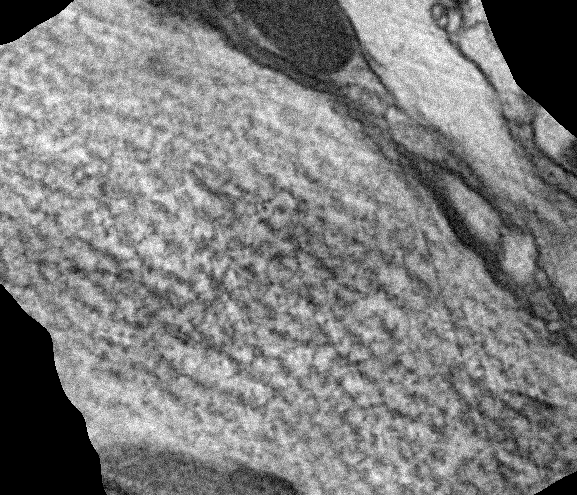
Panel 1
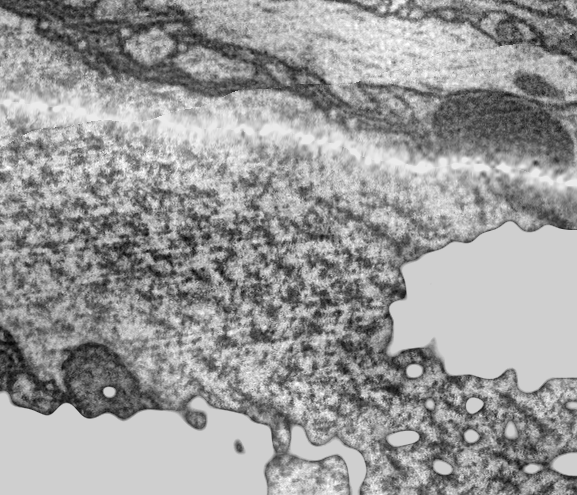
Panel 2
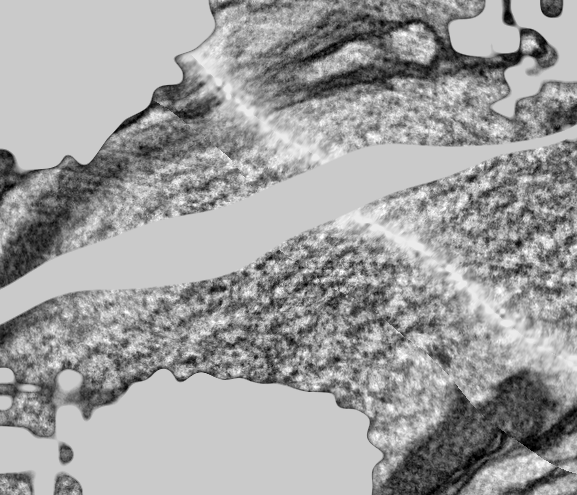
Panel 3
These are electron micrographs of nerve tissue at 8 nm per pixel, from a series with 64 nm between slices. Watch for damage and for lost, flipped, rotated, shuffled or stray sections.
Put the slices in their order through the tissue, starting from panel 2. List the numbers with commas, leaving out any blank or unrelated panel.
2, 1, 3

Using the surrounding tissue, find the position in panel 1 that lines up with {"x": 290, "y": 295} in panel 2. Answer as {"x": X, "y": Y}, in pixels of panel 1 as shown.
{"x": 252, "y": 290}

